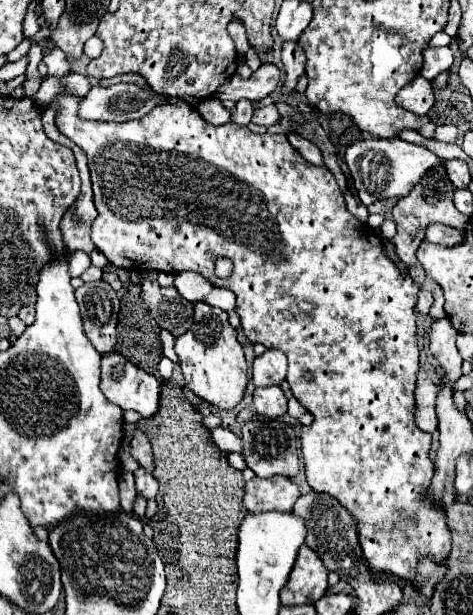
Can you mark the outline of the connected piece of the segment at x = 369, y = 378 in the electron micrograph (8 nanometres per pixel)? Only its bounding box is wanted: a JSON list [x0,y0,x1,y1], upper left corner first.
[55,95,451,581]

